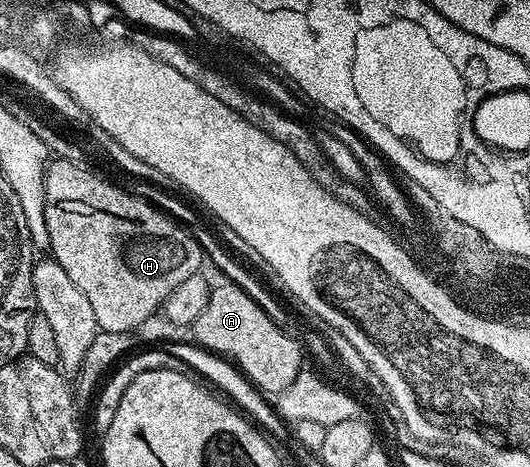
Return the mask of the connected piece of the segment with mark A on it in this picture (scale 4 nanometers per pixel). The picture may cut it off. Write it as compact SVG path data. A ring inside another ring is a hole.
M231 283L223 284L209 292L206 307L202 307L202 315L198 315L190 333L196 336L201 350L216 353L232 362L264 395L286 392L305 368L306 353L301 342L276 326L246 291Z

